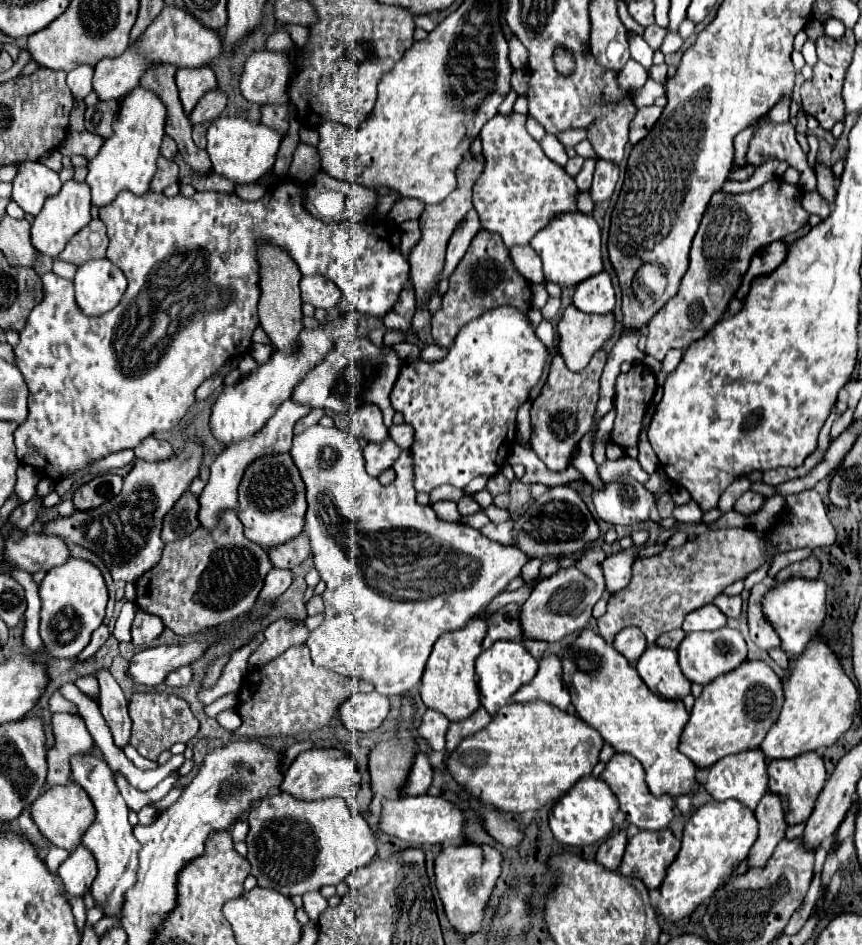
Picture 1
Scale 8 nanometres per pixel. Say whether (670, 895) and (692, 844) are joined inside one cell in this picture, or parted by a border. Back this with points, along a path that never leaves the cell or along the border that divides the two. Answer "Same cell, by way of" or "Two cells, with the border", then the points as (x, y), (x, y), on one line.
Same cell, by way of (681, 869)

